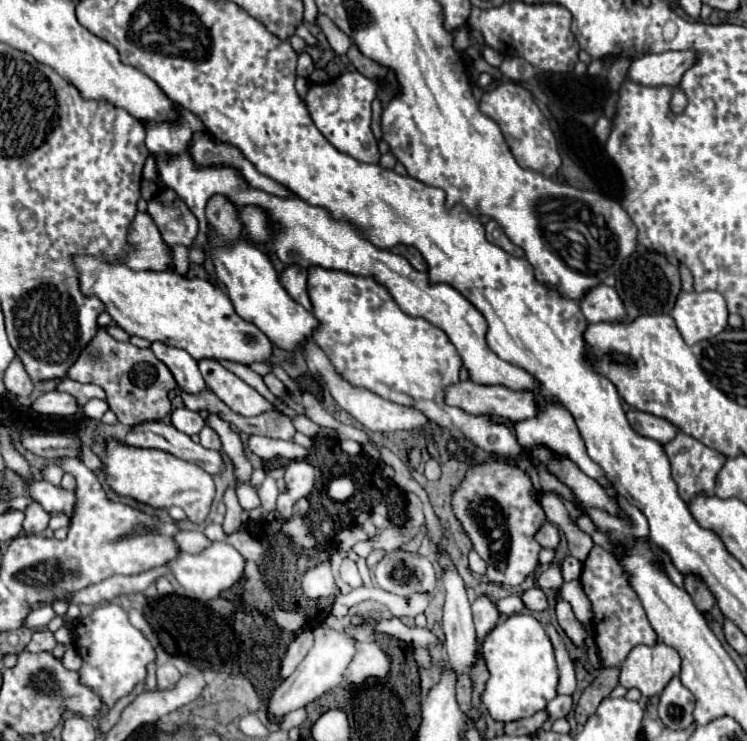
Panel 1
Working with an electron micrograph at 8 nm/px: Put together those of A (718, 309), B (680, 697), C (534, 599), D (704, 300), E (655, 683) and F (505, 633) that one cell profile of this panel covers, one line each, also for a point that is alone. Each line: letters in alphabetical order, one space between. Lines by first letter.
A D
B
C
E
F

